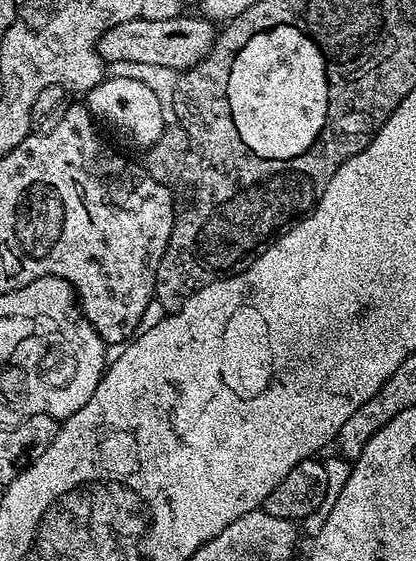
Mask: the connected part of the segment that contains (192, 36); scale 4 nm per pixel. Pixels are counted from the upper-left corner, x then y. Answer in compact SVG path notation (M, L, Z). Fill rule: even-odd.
M139 16L132 20L124 20L102 33L98 41L98 54L106 64L160 64L160 68L172 68L179 72L190 70L200 60L204 60L204 56L208 56L210 49L214 47L216 26L205 16L186 17L148 20Z

